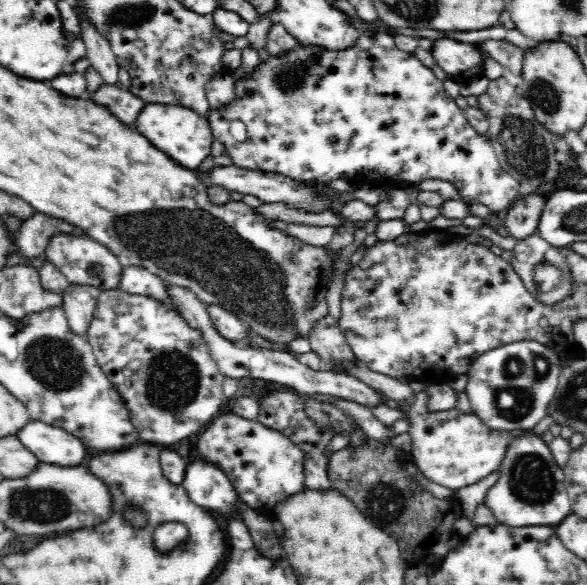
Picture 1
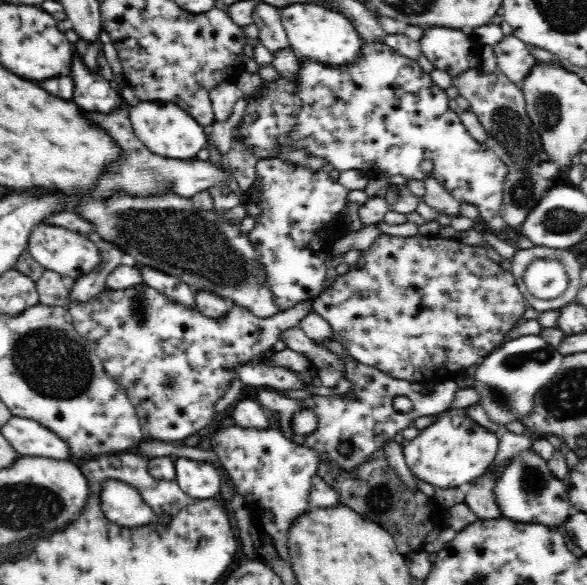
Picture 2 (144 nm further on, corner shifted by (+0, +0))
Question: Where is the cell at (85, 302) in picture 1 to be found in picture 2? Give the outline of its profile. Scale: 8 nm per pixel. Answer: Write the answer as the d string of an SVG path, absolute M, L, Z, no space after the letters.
M102 240L102 244L98 246L98 252L100 252L98 268L94 268L92 272L88 272L88 274L80 276L78 280L74 280L74 286L72 286L72 292L70 292L70 302L72 300L86 302L90 298L94 298L96 294L100 294L106 288L104 282L112 274L112 270L128 262L126 250L116 246L116 242Z

